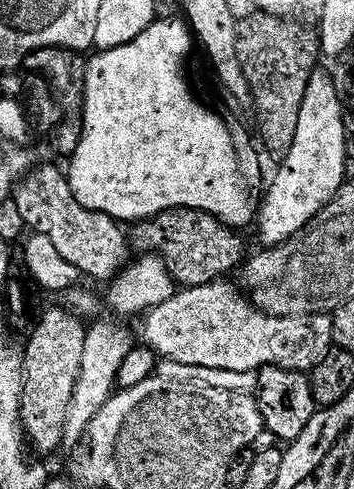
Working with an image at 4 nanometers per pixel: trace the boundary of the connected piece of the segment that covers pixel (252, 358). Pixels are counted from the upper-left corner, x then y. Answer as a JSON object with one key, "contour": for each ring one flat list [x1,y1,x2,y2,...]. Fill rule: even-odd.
{"contour":[[222,278,212,280,206,284,199,286,191,286,190,288,181,288,174,291,171,298,167,298,167,302,159,302,154,308,149,309,140,317,141,320,141,340,140,343,144,347,150,348,158,357,174,360,176,363,190,364,191,366,213,367,215,370,227,371,243,371,254,372,270,364,271,366,283,366,287,370,295,370,296,372,310,373,313,367,324,358,329,352,329,349,334,347,332,338,332,318,324,312,312,312,306,316,268,316,261,309,256,308,248,295,243,294,242,289,236,283,228,284,228,279]]}

